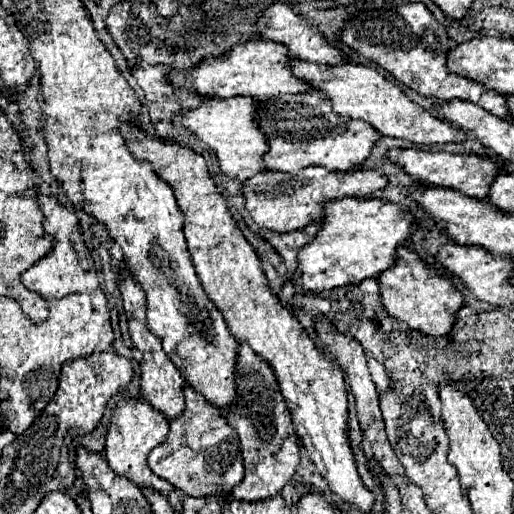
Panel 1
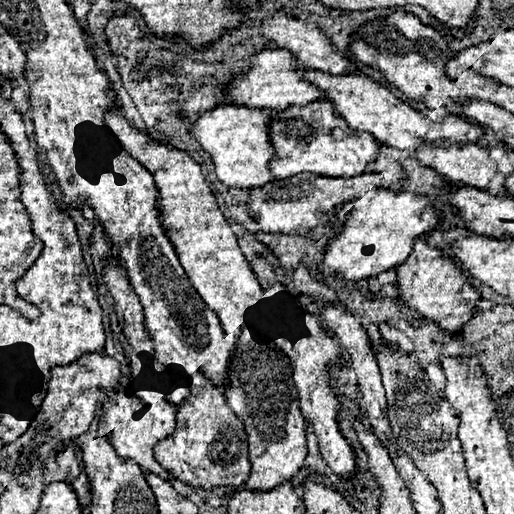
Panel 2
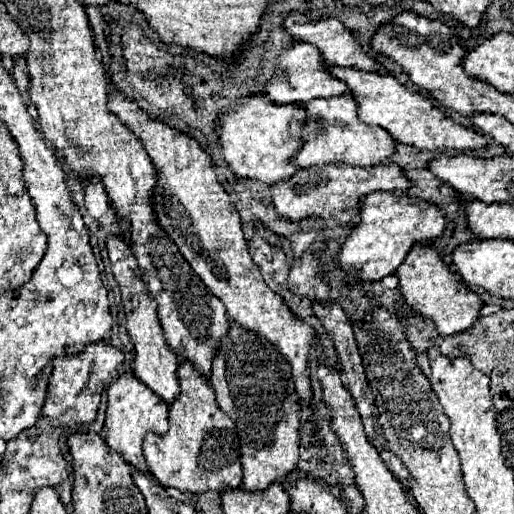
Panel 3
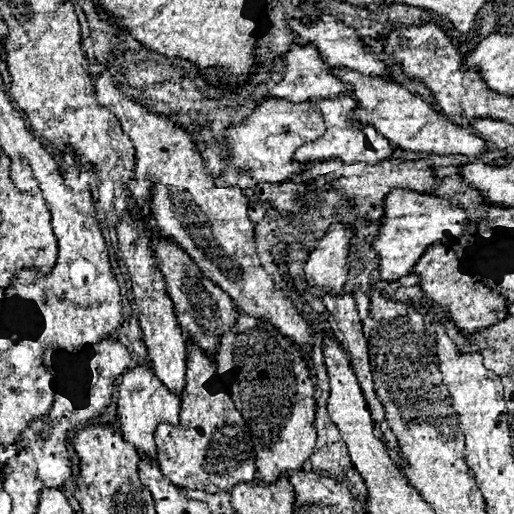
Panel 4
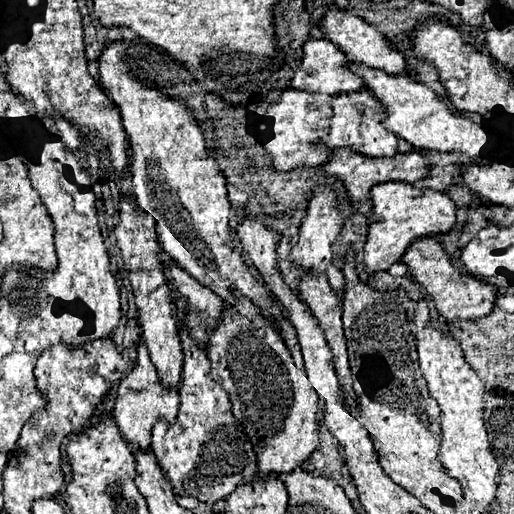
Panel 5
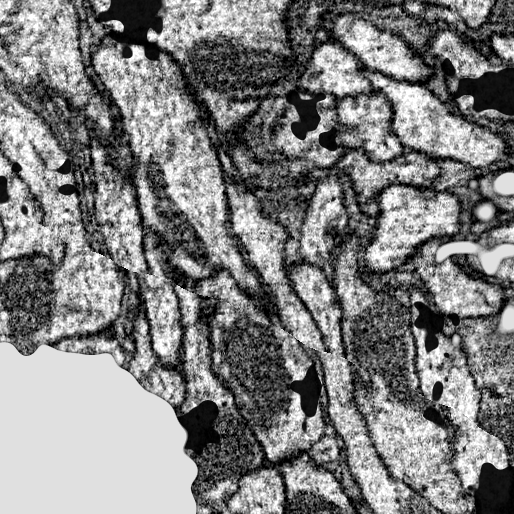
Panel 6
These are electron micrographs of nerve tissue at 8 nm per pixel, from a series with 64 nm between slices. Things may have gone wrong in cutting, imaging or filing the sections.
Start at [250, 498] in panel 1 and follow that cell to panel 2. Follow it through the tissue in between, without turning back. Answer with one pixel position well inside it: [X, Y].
[261, 392]

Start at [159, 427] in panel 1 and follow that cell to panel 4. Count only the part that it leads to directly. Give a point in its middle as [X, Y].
[144, 403]

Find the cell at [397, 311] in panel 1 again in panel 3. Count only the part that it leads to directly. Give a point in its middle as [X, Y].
[426, 285]

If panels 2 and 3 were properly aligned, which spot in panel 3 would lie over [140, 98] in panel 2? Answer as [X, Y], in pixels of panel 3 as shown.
[147, 92]

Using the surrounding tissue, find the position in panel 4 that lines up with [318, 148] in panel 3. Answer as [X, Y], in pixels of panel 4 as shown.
[306, 148]

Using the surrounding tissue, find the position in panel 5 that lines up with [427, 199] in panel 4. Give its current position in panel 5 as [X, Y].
[406, 191]

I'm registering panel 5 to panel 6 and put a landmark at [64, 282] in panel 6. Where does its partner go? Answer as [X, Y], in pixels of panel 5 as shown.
[61, 284]

